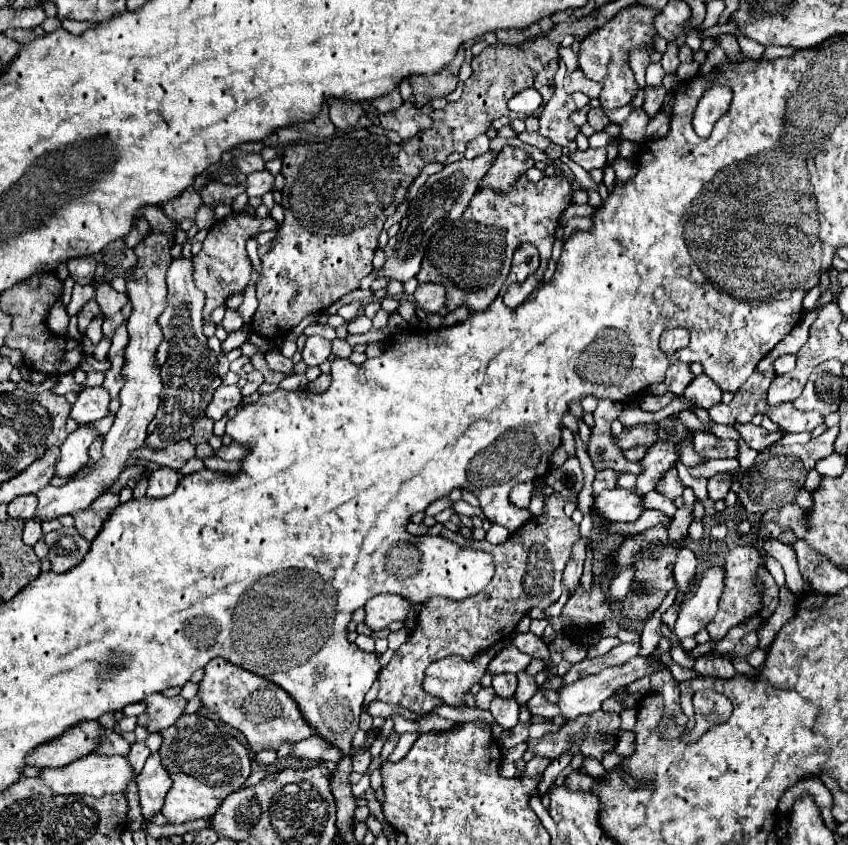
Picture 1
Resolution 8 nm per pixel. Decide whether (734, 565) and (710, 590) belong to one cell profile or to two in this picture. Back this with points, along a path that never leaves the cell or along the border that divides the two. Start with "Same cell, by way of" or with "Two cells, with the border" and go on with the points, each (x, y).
Two cells, with the border (706, 628), (708, 626), (708, 623), (716, 616), (716, 613), (718, 612), (718, 601), (720, 600), (720, 595), (724, 590), (725, 571), (723, 567)

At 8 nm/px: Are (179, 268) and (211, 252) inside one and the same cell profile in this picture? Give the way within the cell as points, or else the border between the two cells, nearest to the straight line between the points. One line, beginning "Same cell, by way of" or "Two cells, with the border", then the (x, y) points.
Two cells, with the border (191, 259), (193, 263), (194, 283), (201, 292), (205, 293), (206, 296), (206, 304), (203, 310), (203, 318), (205, 319), (206, 323)

